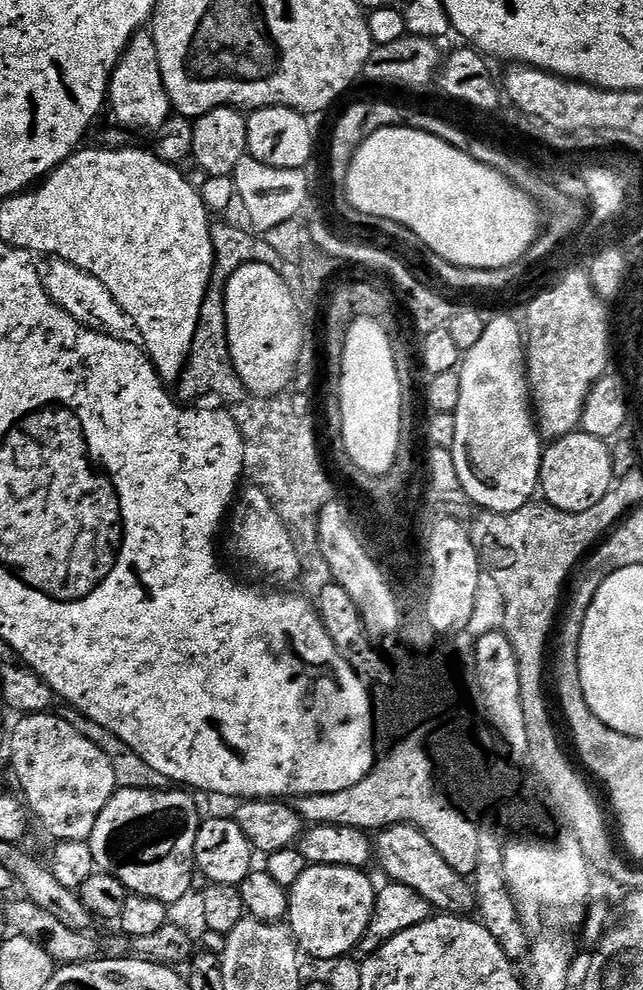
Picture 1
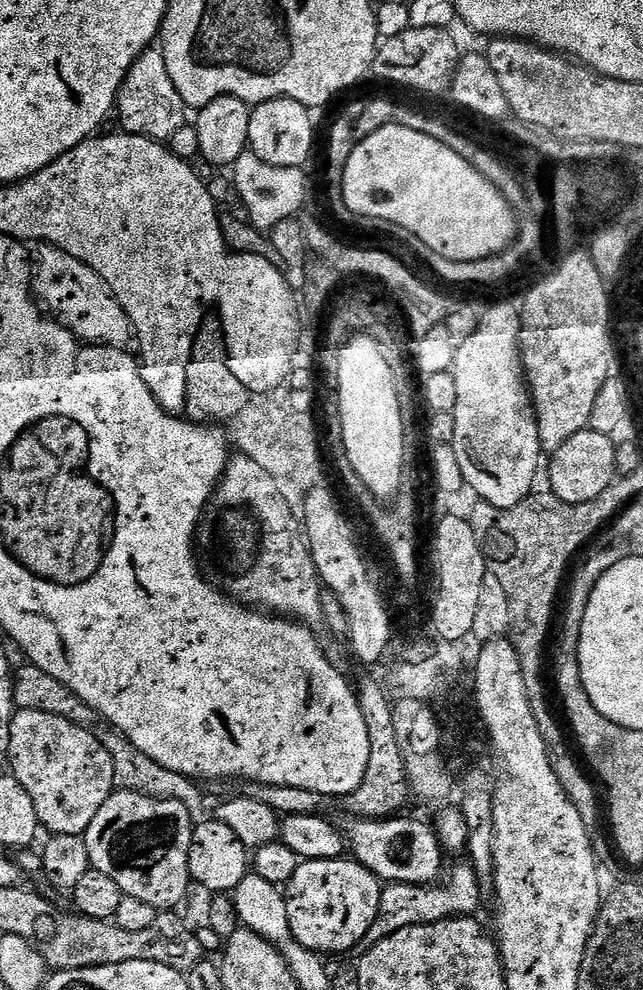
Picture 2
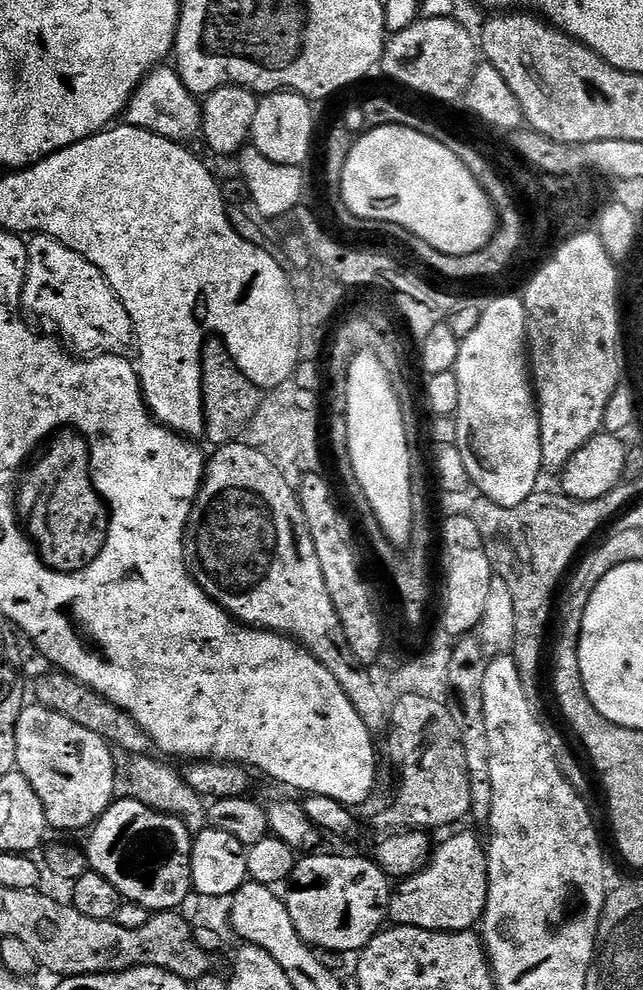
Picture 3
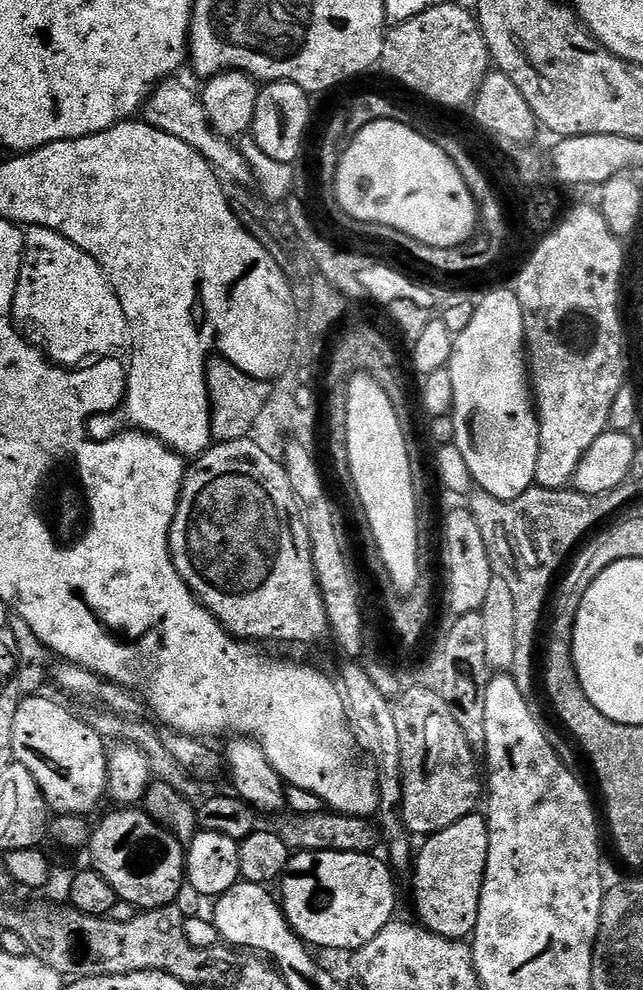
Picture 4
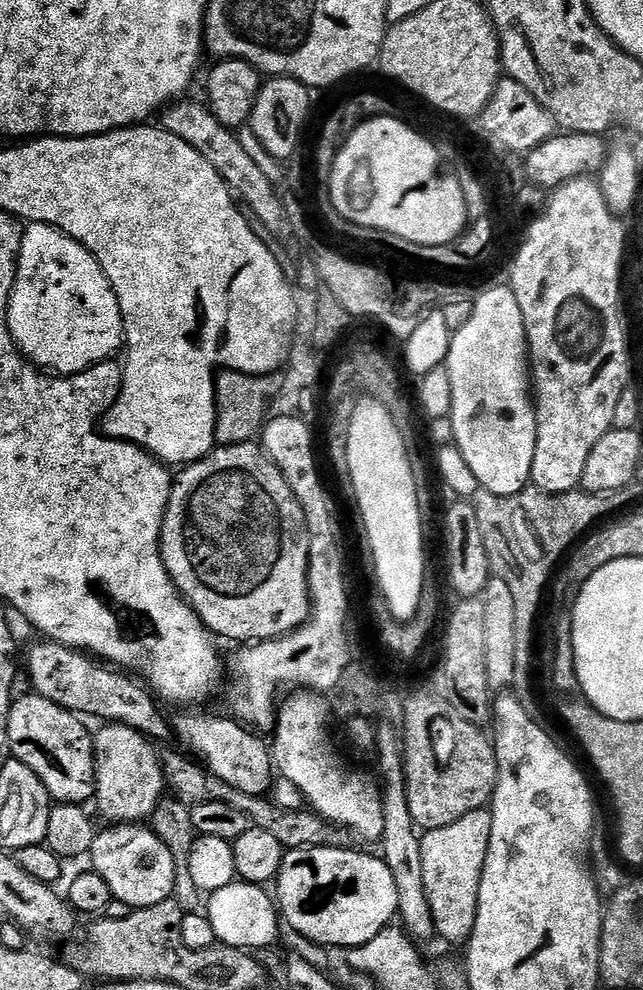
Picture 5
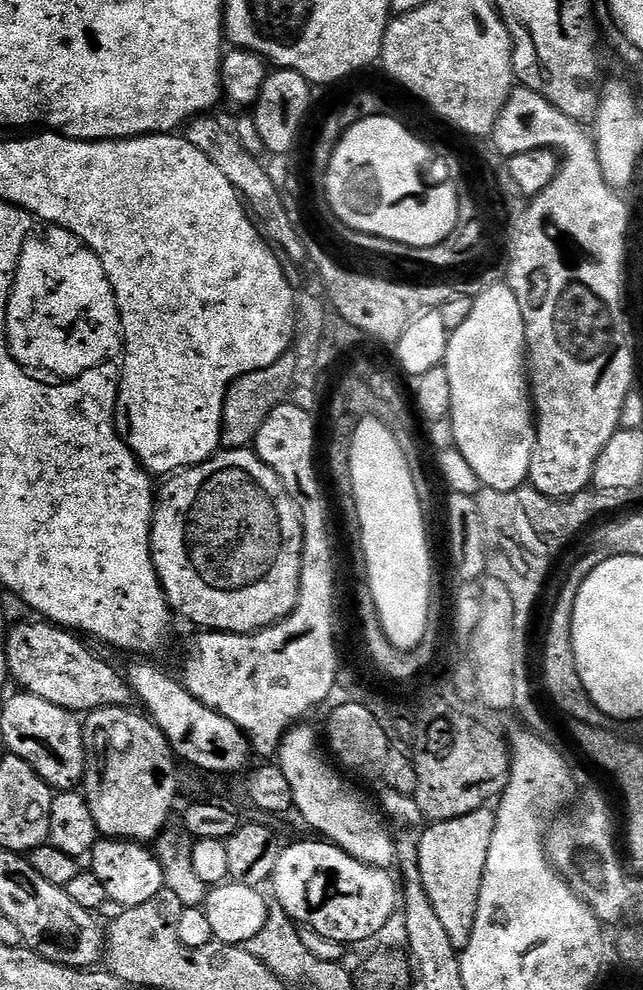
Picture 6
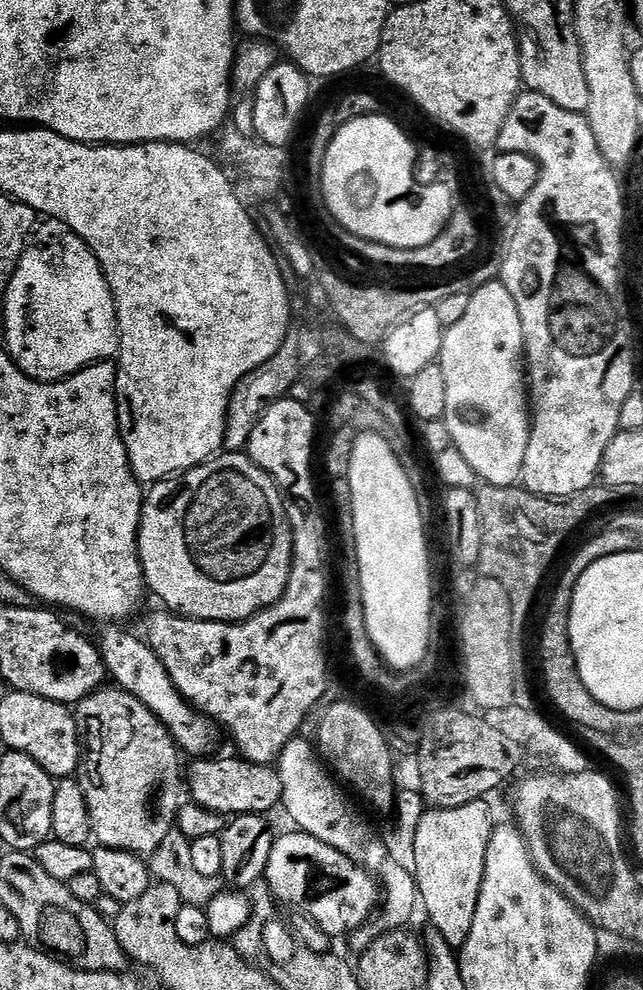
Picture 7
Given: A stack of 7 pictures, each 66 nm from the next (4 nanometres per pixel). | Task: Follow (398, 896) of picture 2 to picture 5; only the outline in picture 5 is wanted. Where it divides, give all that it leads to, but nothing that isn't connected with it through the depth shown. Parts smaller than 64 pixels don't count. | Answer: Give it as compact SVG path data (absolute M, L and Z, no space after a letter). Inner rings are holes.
M487 807L474 810L441 829L430 829L420 837L422 846L422 874L426 878L426 898L430 898L430 914L434 914L437 937L452 944L467 945L472 937L474 922L478 918L478 890L482 882L482 870L486 866L486 854L492 833L492 814Z

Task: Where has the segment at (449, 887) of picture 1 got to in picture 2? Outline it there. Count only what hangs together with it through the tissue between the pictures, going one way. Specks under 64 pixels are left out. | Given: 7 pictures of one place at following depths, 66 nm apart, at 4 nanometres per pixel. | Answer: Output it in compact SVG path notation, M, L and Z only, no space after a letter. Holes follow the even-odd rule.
M405 814L391 818L364 819L342 815L338 827L344 833L347 847L354 859L366 866L381 881L393 884L435 884L441 879L446 852L442 849L433 825L424 820L411 820Z

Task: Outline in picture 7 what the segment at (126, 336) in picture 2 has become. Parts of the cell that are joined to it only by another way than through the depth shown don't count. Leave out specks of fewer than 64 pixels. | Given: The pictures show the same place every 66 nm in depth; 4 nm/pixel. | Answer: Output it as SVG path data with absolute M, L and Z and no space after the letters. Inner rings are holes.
M64 234L61 240L52 240L49 244L44 244L41 248L25 247L24 253L20 256L20 261L16 263L14 274L8 283L6 294L2 298L4 304L4 340L3 343L8 349L8 355L27 376L33 380L43 380L51 382L54 380L65 380L67 376L73 376L76 372L88 368L92 364L101 364L104 360L112 360L120 350L120 327L116 321L116 303L112 297L112 291L108 285L108 279L104 277L102 266L98 262L96 255L86 246L84 240L79 240L71 234Z

